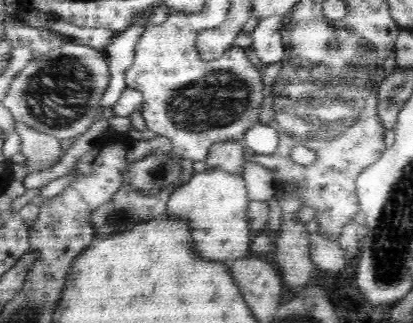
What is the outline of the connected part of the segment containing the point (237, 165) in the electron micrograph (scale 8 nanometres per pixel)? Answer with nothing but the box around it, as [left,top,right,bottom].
[205,141,243,175]

